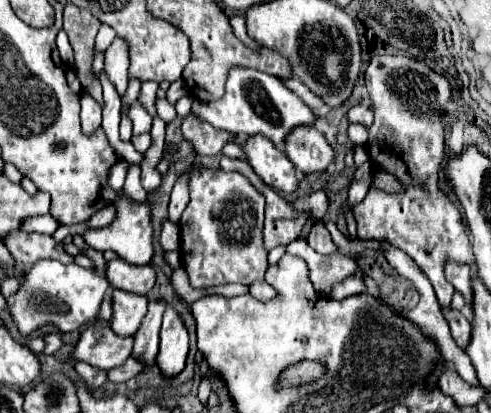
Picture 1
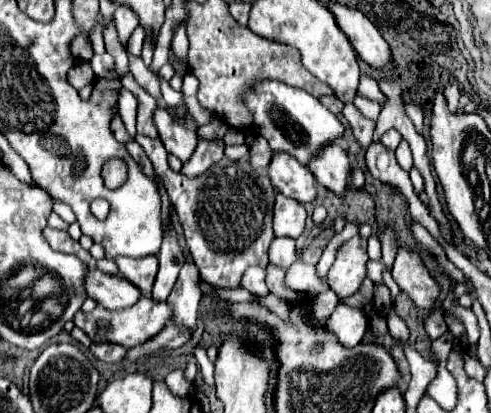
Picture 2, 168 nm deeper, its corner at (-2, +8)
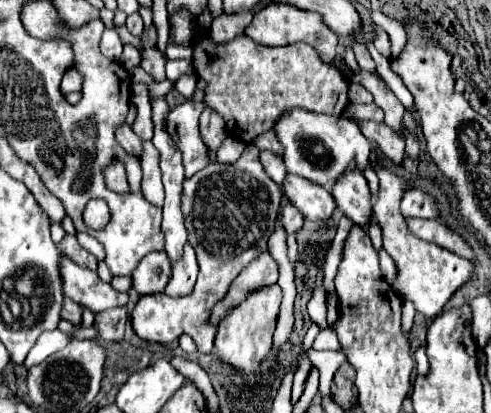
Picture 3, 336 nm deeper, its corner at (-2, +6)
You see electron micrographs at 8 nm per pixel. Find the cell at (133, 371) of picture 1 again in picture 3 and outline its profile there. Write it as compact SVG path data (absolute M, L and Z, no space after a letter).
M265 252L265 254L259 254L237 278L235 282L231 284L231 290L229 294L215 306L213 310L213 322L217 324L225 312L229 312L233 308L233 304L237 304L245 292L249 290L255 290L255 288L261 288L261 286L269 286L269 284L275 284L279 278L279 266L277 262L273 262L271 254Z

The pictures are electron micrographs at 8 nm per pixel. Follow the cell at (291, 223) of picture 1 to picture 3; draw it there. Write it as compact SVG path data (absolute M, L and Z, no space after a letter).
M287 204L283 208L283 224L285 224L285 230L291 234L291 232L297 232L301 226L303 226L303 214L293 206L293 204Z

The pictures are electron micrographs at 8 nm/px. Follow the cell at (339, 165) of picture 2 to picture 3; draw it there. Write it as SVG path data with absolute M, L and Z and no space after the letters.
M349 170L349 174L345 174L337 186L333 186L333 198L349 220L357 222L359 226L369 226L369 220L373 218L373 198L361 172Z

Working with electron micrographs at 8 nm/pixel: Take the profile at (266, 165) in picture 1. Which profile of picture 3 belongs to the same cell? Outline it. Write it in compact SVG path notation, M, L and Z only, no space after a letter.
M287 174L283 184L285 196L293 206L301 210L301 214L313 222L329 220L337 208L335 198L329 188L321 188L305 178L299 178L295 174Z

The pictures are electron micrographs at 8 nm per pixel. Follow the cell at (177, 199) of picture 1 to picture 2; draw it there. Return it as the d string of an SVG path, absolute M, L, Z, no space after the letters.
M199 140L193 156L189 158L189 162L183 164L181 174L187 178L197 178L201 176L205 170L209 170L215 162L219 162L223 158L223 142L215 140Z

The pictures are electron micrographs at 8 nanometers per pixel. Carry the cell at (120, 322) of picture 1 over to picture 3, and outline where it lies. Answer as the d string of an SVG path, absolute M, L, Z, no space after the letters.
M61 254L61 280L63 294L73 302L89 308L91 312L103 312L107 308L125 306L129 296L117 292L111 284L103 282L95 272L77 266L65 254Z

